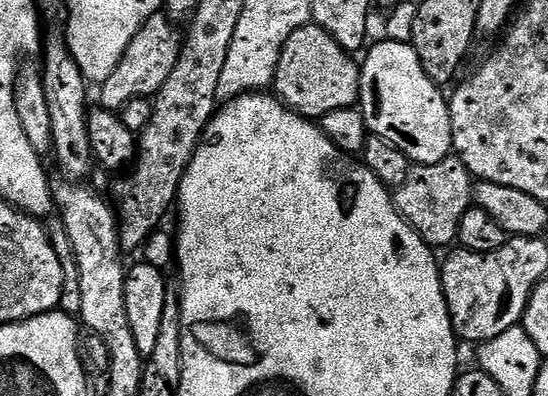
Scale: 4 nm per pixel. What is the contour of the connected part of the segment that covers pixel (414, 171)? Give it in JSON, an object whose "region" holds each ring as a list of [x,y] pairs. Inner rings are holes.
{"region":[[[450,155],[439,163],[413,165],[407,179],[392,194],[399,215],[413,228],[425,244],[439,249],[456,242],[459,221],[472,206],[473,178],[464,163]]]}

